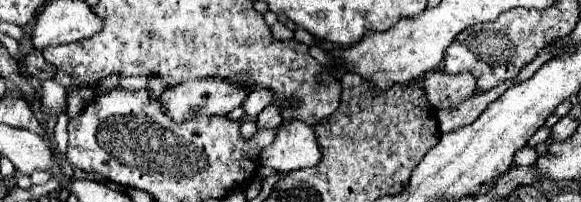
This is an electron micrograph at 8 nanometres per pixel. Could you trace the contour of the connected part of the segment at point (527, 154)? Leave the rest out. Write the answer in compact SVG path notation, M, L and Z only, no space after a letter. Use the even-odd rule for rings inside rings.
M523 147L521 151L517 151L517 155L515 155L515 163L517 165L533 165L535 161L537 161L537 151L535 149L531 149L531 147Z

